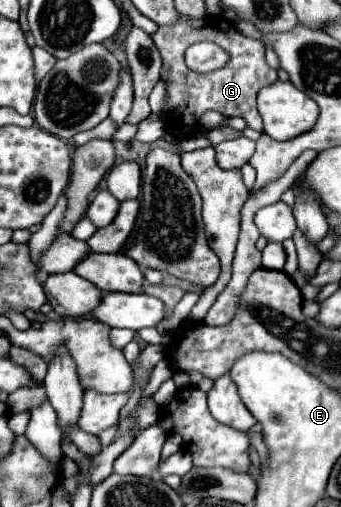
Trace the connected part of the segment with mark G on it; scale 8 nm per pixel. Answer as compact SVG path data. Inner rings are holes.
M181 16L175 26L161 26L153 36L155 46L163 56L163 72L161 78L167 82L169 102L173 106L171 126L175 130L175 120L179 124L179 134L191 134L199 124L199 118L205 110L217 110L223 116L241 116L249 128L263 132L263 122L257 112L257 90L265 84L273 84L277 80L277 70L273 70L265 62L265 46L259 40L251 40L241 36L229 20L223 16L205 16L201 20L191 20ZM201 40L209 40L219 44L223 50L231 54L231 60L225 68L209 74L197 74L185 66L185 50Z

